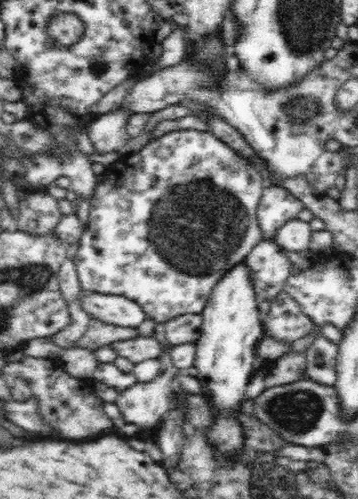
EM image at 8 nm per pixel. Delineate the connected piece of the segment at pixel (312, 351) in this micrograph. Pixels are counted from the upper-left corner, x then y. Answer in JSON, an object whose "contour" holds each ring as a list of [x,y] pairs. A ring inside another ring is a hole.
{"contour":[[[319,333],[304,353],[307,357],[305,376],[317,384],[334,386],[336,383],[338,345],[333,344]]]}

